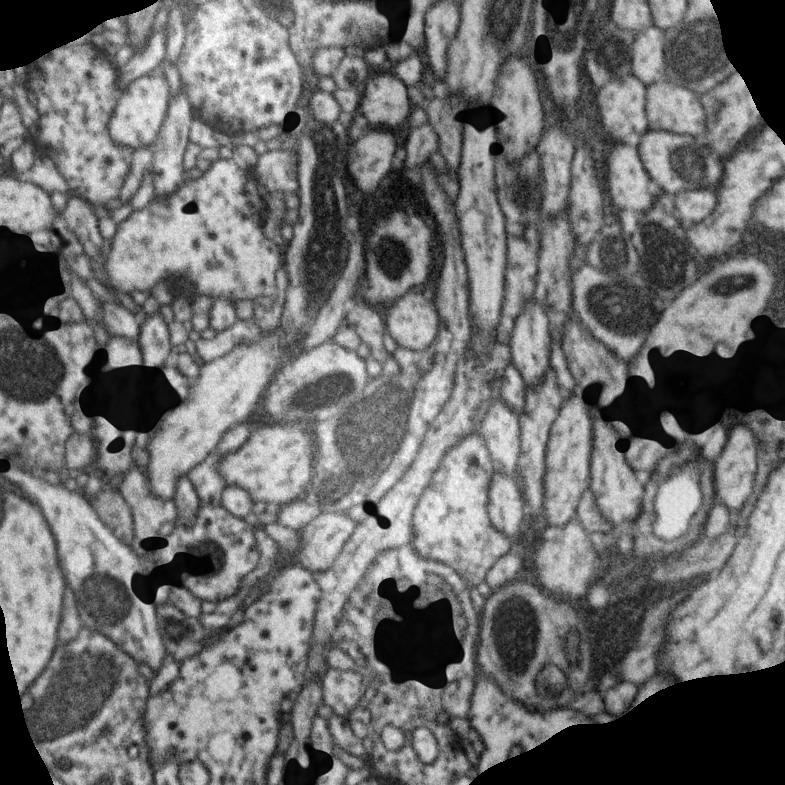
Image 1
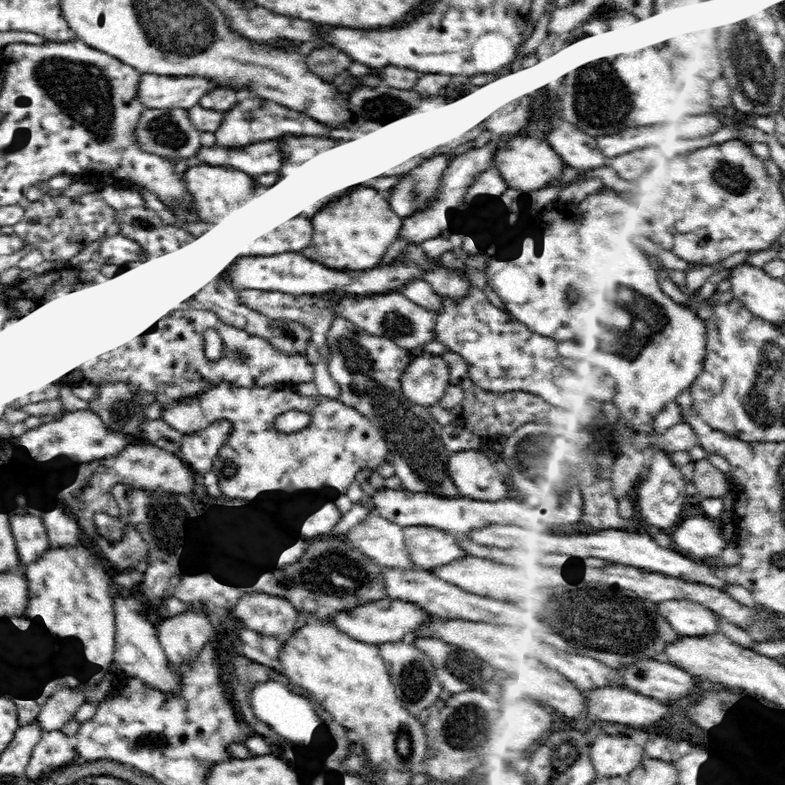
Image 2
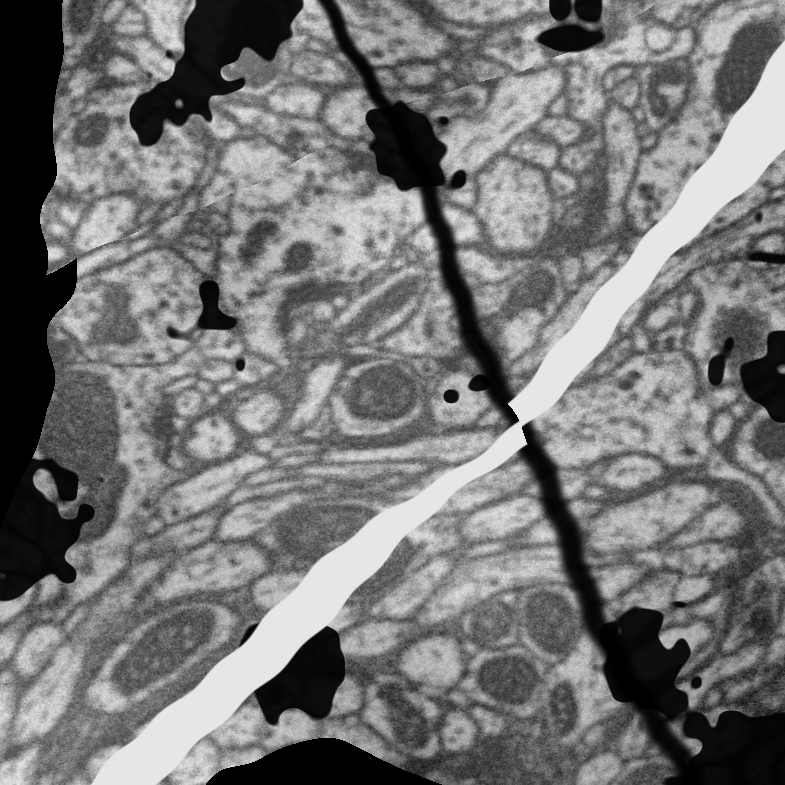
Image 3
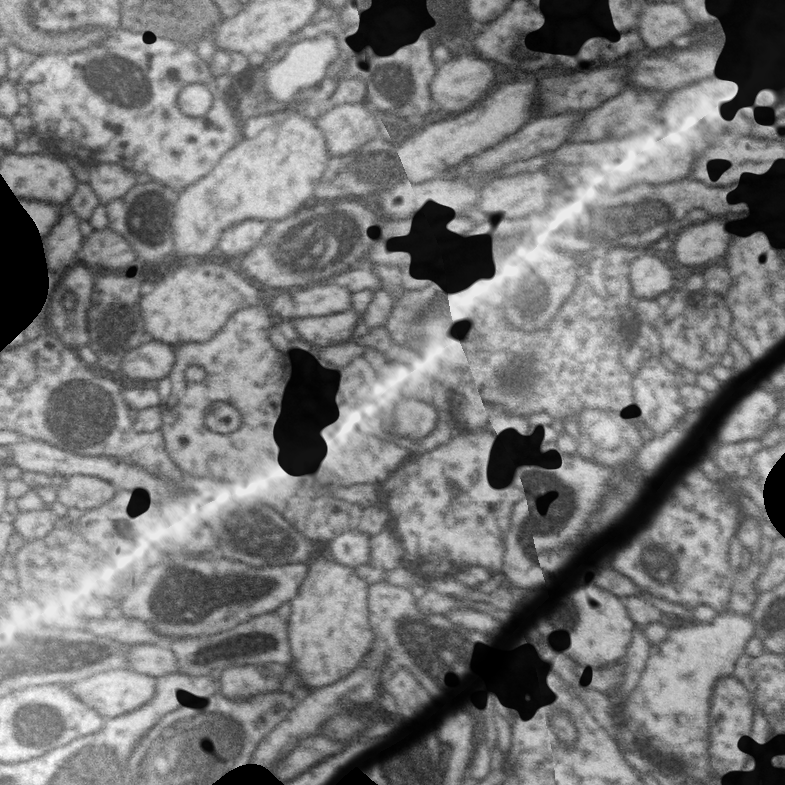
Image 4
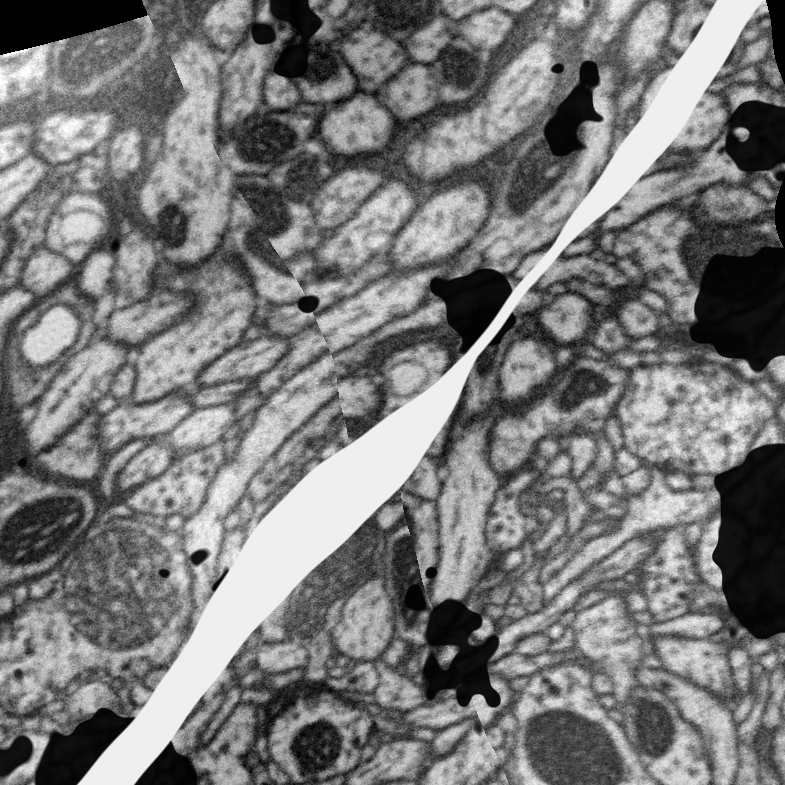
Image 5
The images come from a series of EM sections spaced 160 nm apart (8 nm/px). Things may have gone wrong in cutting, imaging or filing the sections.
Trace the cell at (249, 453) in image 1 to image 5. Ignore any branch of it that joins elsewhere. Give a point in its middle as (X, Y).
(364, 631)

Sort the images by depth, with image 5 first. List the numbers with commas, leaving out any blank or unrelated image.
5, 1, 3, 2, 4

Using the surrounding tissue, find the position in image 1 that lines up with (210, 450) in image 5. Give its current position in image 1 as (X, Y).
(473, 468)

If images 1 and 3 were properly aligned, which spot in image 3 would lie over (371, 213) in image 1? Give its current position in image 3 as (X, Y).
(336, 384)

